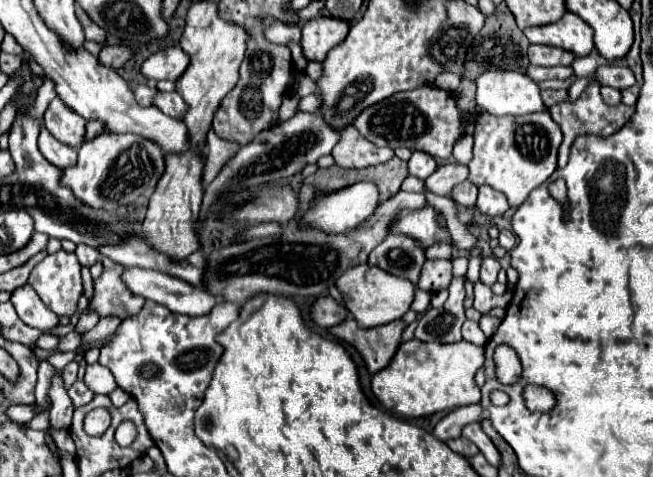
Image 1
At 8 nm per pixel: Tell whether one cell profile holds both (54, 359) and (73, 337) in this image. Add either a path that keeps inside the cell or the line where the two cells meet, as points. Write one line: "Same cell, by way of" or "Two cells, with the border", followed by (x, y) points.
Two cells, with the border (51, 355), (56, 352), (75, 351), (81, 346)

